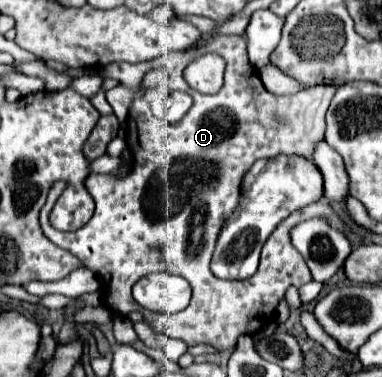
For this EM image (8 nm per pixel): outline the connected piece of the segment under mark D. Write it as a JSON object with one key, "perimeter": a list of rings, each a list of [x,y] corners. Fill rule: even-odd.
{"perimeter":[[[233,35],[215,37],[199,49],[169,53],[167,57],[159,57],[147,65],[133,65],[133,75],[137,77],[129,83],[125,83],[129,63],[111,63],[101,69],[101,77],[115,79],[119,75],[123,85],[139,85],[139,71],[143,77],[145,69],[151,67],[165,69],[169,89],[189,93],[193,97],[193,107],[179,123],[169,125],[165,119],[153,117],[149,95],[141,95],[139,91],[127,117],[127,147],[131,147],[129,153],[133,155],[131,171],[117,181],[99,181],[99,175],[95,173],[85,179],[85,187],[93,195],[97,207],[91,221],[75,233],[57,231],[49,223],[49,213],[65,189],[65,183],[57,181],[49,191],[45,207],[41,209],[41,229],[57,247],[71,251],[87,269],[99,275],[105,283],[105,299],[111,313],[127,317],[129,313],[139,311],[159,333],[181,339],[189,347],[211,343],[219,351],[231,351],[239,335],[251,335],[251,331],[257,333],[275,317],[275,307],[291,285],[301,287],[309,283],[307,263],[289,241],[289,229],[293,225],[321,217],[327,219],[331,227],[341,231],[353,247],[363,245],[363,239],[345,225],[345,221],[325,199],[321,199],[319,203],[311,203],[279,223],[267,239],[267,251],[261,253],[261,263],[253,277],[245,281],[221,281],[209,267],[219,231],[233,215],[233,207],[239,203],[243,173],[263,157],[303,155],[311,159],[315,153],[315,143],[325,139],[325,111],[335,95],[335,87],[317,85],[295,95],[269,93],[247,59],[245,37]],[[205,53],[217,53],[227,63],[223,87],[215,95],[205,95],[191,89],[183,77],[183,69]],[[157,271],[173,273],[159,273],[159,297],[167,295],[167,301],[187,301],[189,307],[183,309],[181,315],[153,313],[133,301],[131,287],[147,273]]]}

